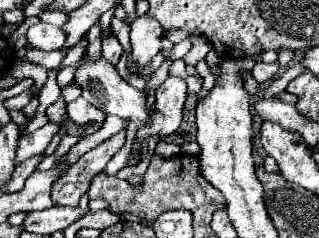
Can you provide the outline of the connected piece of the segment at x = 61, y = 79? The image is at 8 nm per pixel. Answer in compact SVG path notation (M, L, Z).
M81 58L77 63L74 65L68 66L64 69L62 69L57 74L57 84L60 86L60 88L64 88L68 86L74 79L75 69L79 67L83 63L83 58Z

